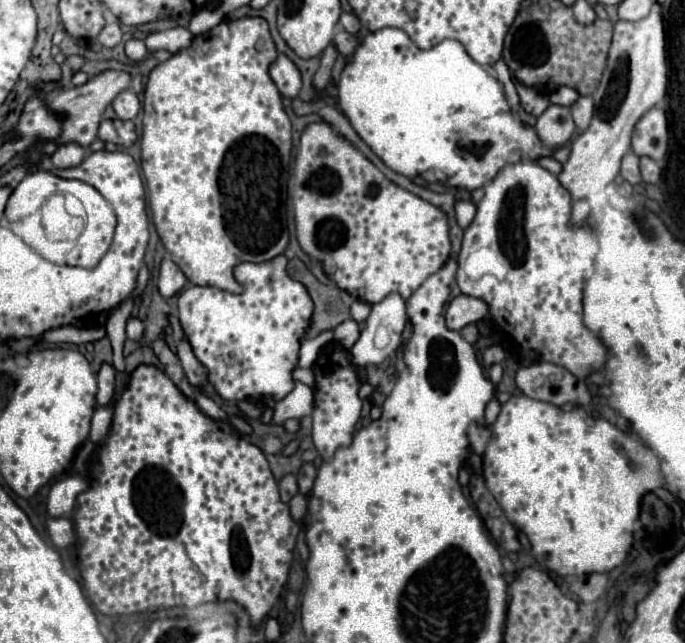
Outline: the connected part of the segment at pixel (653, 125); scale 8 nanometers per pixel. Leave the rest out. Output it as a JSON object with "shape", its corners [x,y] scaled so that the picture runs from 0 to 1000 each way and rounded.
{"shape":[[[965,166],[947,170],[933,191],[924,201],[921,232],[930,238],[930,244],[950,244],[956,250],[965,250],[974,238],[977,210],[974,210],[974,182]]]}

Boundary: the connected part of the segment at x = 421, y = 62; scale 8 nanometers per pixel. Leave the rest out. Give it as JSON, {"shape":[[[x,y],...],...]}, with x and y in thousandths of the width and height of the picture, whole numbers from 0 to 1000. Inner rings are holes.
{"shape":[[[565,42],[533,54],[515,95],[507,98],[498,114],[495,170],[509,182],[521,210],[568,263],[591,275],[612,272],[626,285],[650,285],[691,297],[717,281],[740,253],[804,241],[787,219],[781,201],[764,194],[752,176],[746,176],[726,123],[720,123],[708,104],[696,101],[664,61],[650,61],[632,76],[618,79],[585,45]]]}

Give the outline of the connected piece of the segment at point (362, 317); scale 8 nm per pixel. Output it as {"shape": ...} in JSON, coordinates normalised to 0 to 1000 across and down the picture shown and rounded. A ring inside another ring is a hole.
{"shape":[[[518,467],[512,474],[511,487],[512,493],[523,502],[534,498],[540,487],[542,476],[533,468]]]}

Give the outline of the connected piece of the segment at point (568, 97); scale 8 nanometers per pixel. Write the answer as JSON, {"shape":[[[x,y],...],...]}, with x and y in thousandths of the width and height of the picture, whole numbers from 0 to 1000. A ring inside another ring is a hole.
{"shape":[[[816,135],[807,148],[804,148],[804,160],[810,163],[822,163],[822,166],[834,166],[836,157],[842,157],[845,145],[834,135]]]}

